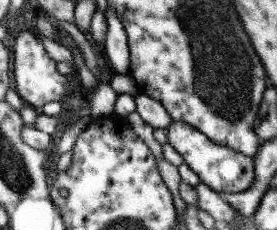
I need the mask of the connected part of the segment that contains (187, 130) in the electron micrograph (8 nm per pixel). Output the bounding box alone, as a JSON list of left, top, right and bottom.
[165,121,253,193]

